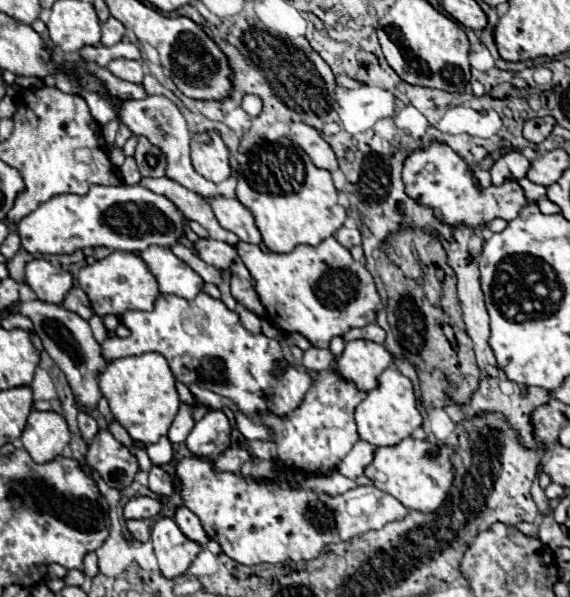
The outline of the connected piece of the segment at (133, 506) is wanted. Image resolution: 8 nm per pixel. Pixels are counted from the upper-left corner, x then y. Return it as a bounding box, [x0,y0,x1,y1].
[124,496,160,520]

